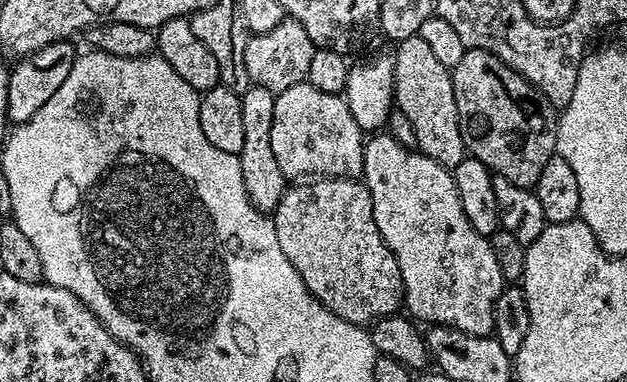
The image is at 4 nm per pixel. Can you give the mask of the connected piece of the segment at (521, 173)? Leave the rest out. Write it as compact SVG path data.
M466 50L459 66L451 71L466 153L515 186L533 188L543 166L557 151L558 109L507 62L487 50Z

